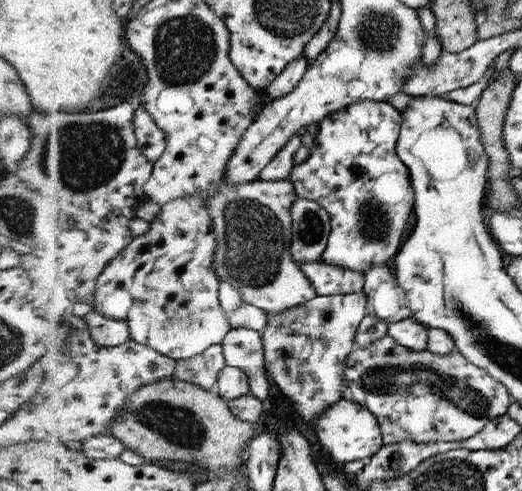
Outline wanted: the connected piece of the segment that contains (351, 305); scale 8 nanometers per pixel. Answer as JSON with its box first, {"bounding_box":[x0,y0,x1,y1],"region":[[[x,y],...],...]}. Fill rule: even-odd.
{"bounding_box":[266,292,368,427],"region":[[[361,292],[319,296],[282,313],[270,313],[266,328],[268,376],[291,402],[292,414],[315,427],[322,412],[343,398],[346,360],[353,351],[360,322],[368,314],[368,296]]]}

